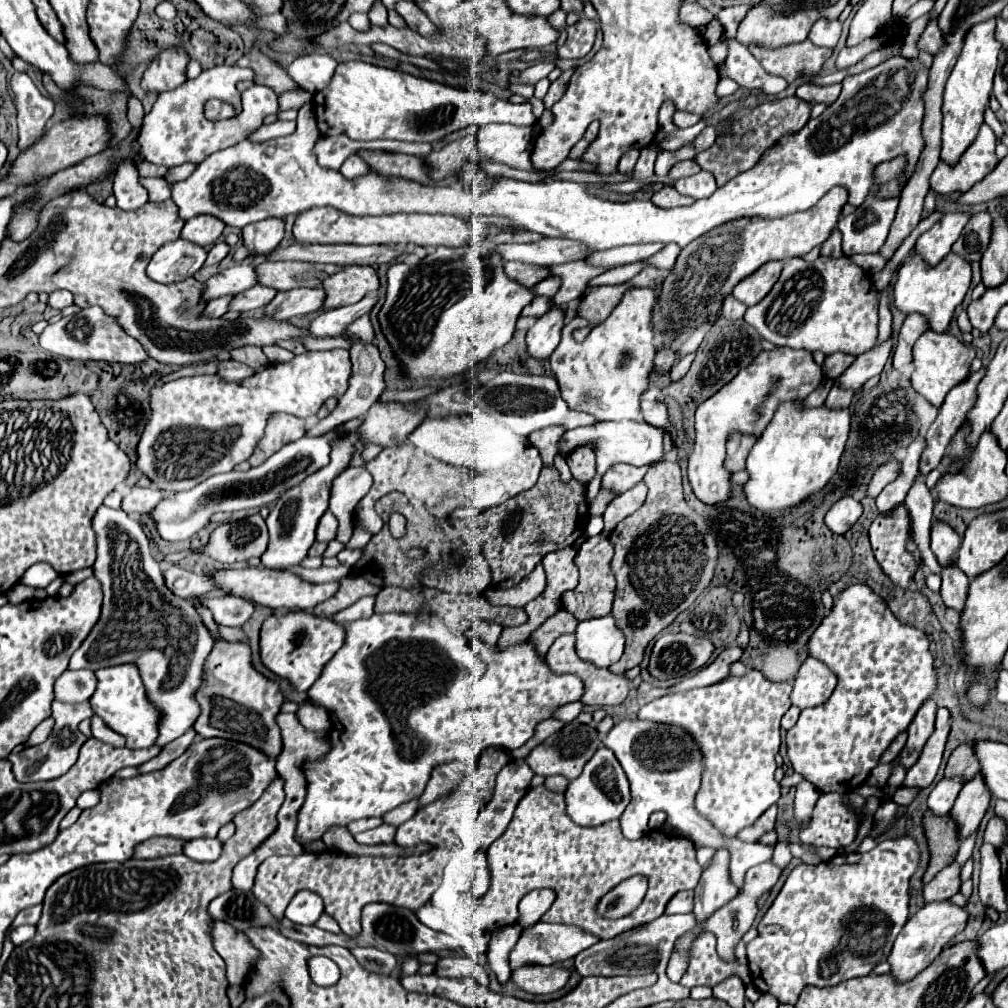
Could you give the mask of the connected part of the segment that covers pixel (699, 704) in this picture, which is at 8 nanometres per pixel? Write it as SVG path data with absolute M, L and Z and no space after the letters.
M747 668L743 676L729 676L717 684L711 684L699 690L677 692L677 694L655 698L653 702L641 706L637 714L643 720L683 728L699 744L699 750L703 756L703 780L695 796L695 808L727 838L735 838L741 832L741 828L751 826L781 796L779 784L775 782L773 774L778 767L775 764L775 756L779 754L779 746L781 746L779 722L791 706L789 702L791 688L793 688L791 680L773 682L773 680L767 680L763 672L755 668Z

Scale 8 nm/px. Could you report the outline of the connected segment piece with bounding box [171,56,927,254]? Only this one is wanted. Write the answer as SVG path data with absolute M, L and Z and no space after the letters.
M895 56L871 70L843 78L841 84L843 90L839 98L819 118L811 118L805 128L795 136L787 136L783 144L767 148L755 168L741 172L709 198L695 200L691 206L659 208L649 200L607 202L587 194L583 186L575 182L533 184L505 176L497 176L485 192L479 188L463 188L461 184L419 184L399 176L387 178L377 172L347 180L339 170L319 166L309 152L319 138L311 102L301 106L301 118L293 134L261 144L241 140L223 152L211 154L187 180L171 184L171 198L179 206L183 220L209 214L231 228L245 228L265 218L285 218L319 206L333 206L355 216L423 212L467 218L475 212L475 216L509 218L517 226L545 236L583 242L589 254L647 242L677 242L685 248L695 238L737 218L783 218L807 210L833 186L845 188L849 196L847 202L861 206L871 186L875 164L899 154L907 156L907 176L911 176L923 150L921 120L925 112L921 96L927 86L927 70L919 60Z

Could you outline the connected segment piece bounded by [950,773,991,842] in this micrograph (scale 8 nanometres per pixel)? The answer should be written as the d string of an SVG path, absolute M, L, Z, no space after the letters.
M981 773L971 779L961 789L950 815L959 825L959 842L969 838L981 824L981 818L987 812L991 792L987 790Z

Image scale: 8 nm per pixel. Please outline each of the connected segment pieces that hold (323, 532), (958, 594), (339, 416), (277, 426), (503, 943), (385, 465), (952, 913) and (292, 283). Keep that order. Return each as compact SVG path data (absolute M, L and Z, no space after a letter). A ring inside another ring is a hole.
M327 510L321 520L319 520L319 526L317 526L317 542L331 542L335 538L335 532L337 532L337 518Z
M949 564L941 570L941 598L945 602L945 606L955 608L957 612L961 612L965 598L967 598L967 586L969 586L969 578L965 576L965 572L961 572L957 568L957 564Z
M351 340L351 362L353 362L353 374L351 374L351 380L349 380L349 390L347 390L347 394L339 400L337 408L335 408L327 418L319 420L319 424L307 432L309 436L327 434L327 432L331 432L335 426L339 426L339 424L343 424L343 422L347 422L347 420L351 420L351 418L365 416L365 414L367 414L367 408L371 408L371 406L379 400L379 396L381 396L381 392L383 392L383 388L385 388L385 384L383 384L385 364L383 364L383 360L379 358L377 346L375 346L375 344L359 344L359 340Z
M275 412L275 416L271 416L271 420L267 420L265 436L263 436L263 440L259 440L255 452L249 458L249 464L251 466L263 464L279 448L283 448L285 444L289 444L293 440L299 440L303 434L305 434L305 422L301 418Z
M511 924L491 934L489 948L487 948L487 964L499 976L501 984L509 980L509 952L517 944L521 930L523 928L519 924Z
M413 444L391 446L391 448L381 450L371 462L367 462L367 470L369 470L371 476L373 476L373 486L371 486L371 490L367 492L367 496L365 496L363 500L359 500L359 504L355 506L355 518L357 518L357 522L363 524L363 528L367 528L367 532L371 532L371 534L379 532L381 526L383 526L383 520L377 516L377 512L375 512L375 508L373 508L375 502L377 502L381 496L385 496L385 494L389 494L389 492L395 492L395 490L401 492L401 494L405 494L411 504L421 504L421 506L425 506L425 510L427 510L431 516L435 516L435 518L447 518L447 516L449 516L449 498L451 498L451 494L457 496L457 504L459 504L459 506L469 506L469 504L471 504L471 480L475 478L475 474L461 480L461 478L459 478L459 468L449 466L449 464L445 464L445 462L429 456L429 454L419 452Z
M931 902L925 904L915 916L911 916L907 920L907 924L903 926L903 932L899 932L893 950L887 958L889 966L891 966L891 976L897 984L905 984L909 980L913 980L923 968L927 968L943 950L943 946L953 940L967 924L967 912L959 906L953 906L951 902Z
M269 262L257 266L259 280L257 284L267 284L275 290L293 290L293 288L317 288L321 280L331 272L331 266L315 264L315 262ZM275 264L275 266L269 266Z

